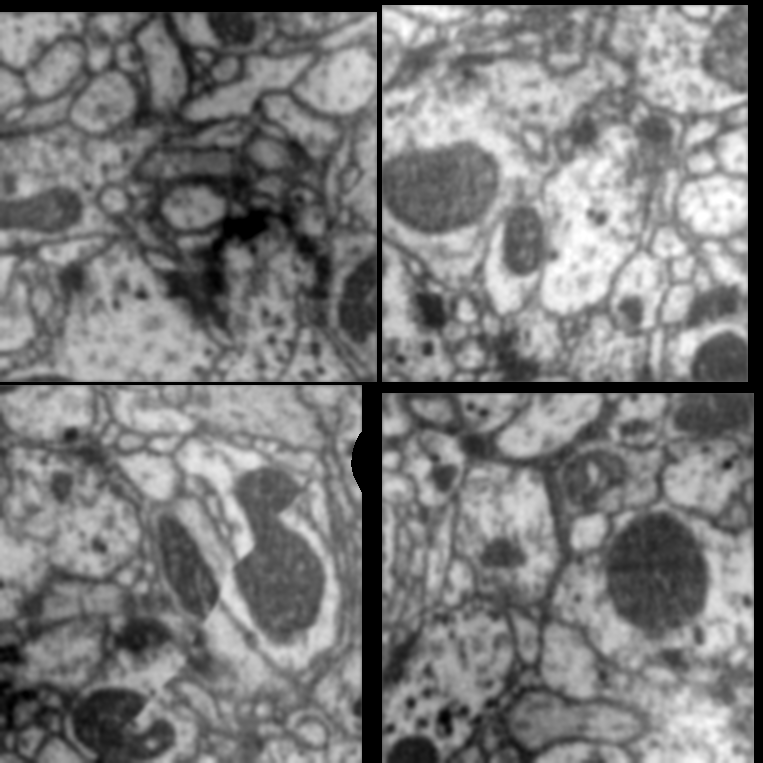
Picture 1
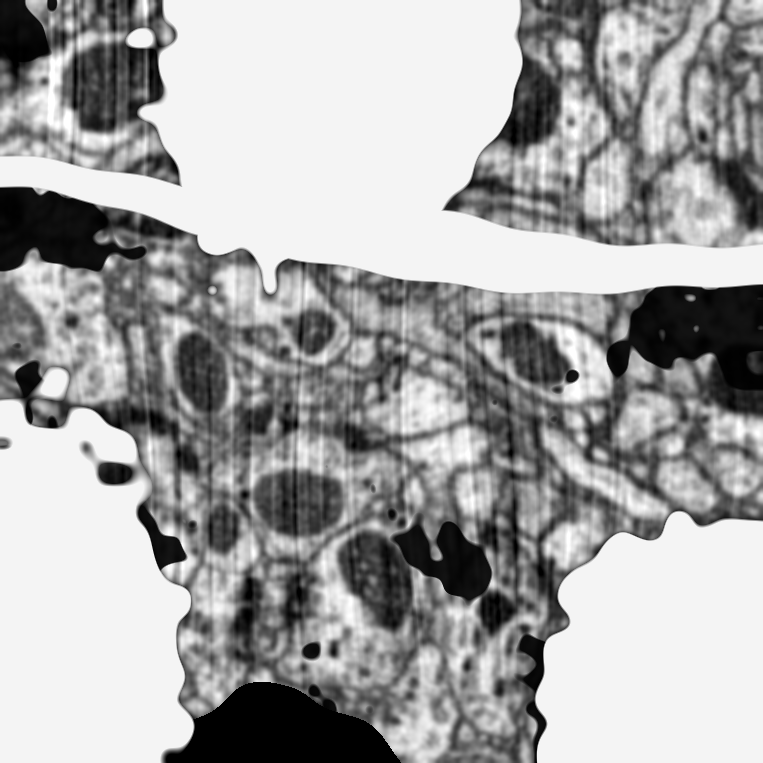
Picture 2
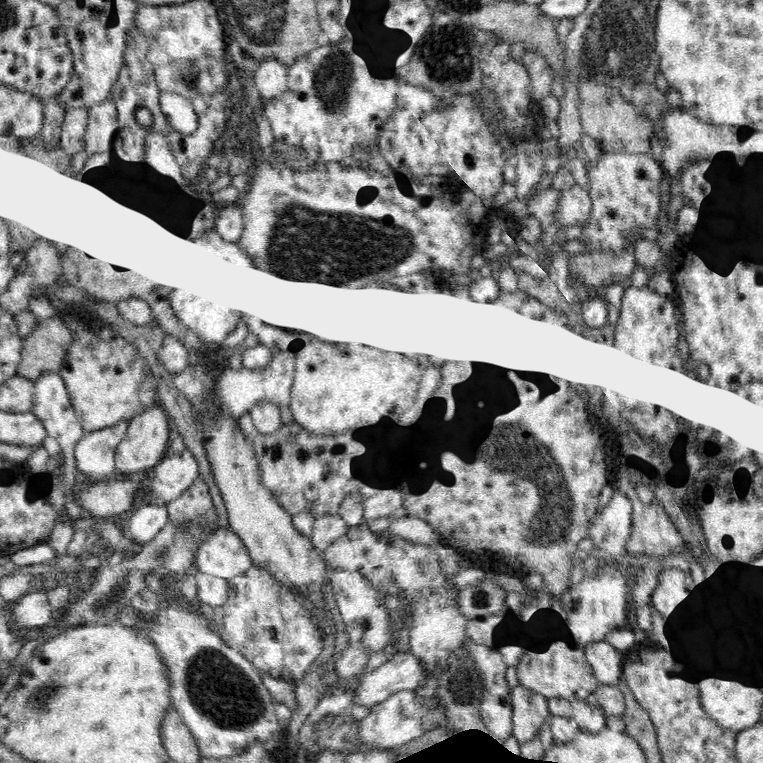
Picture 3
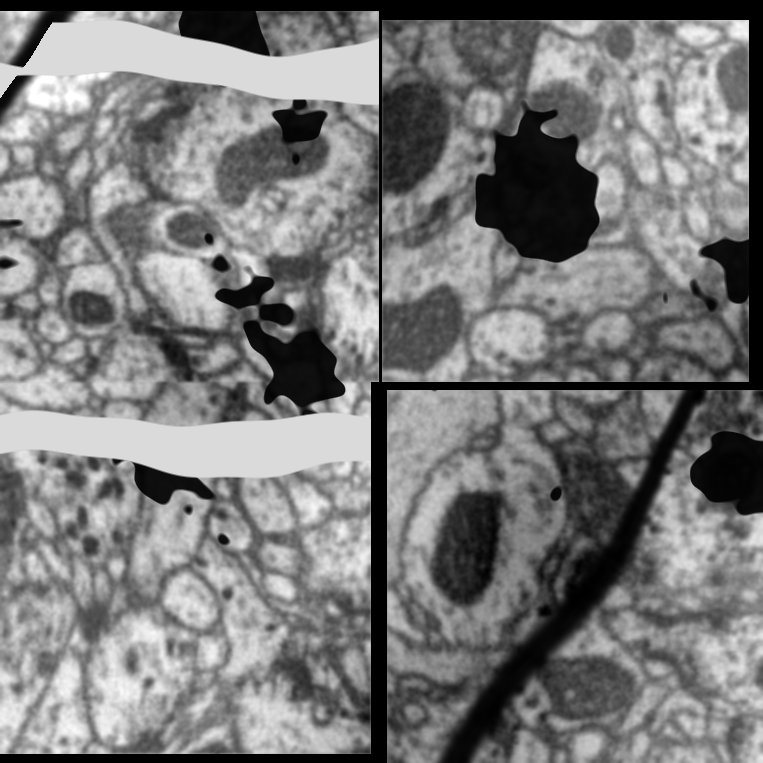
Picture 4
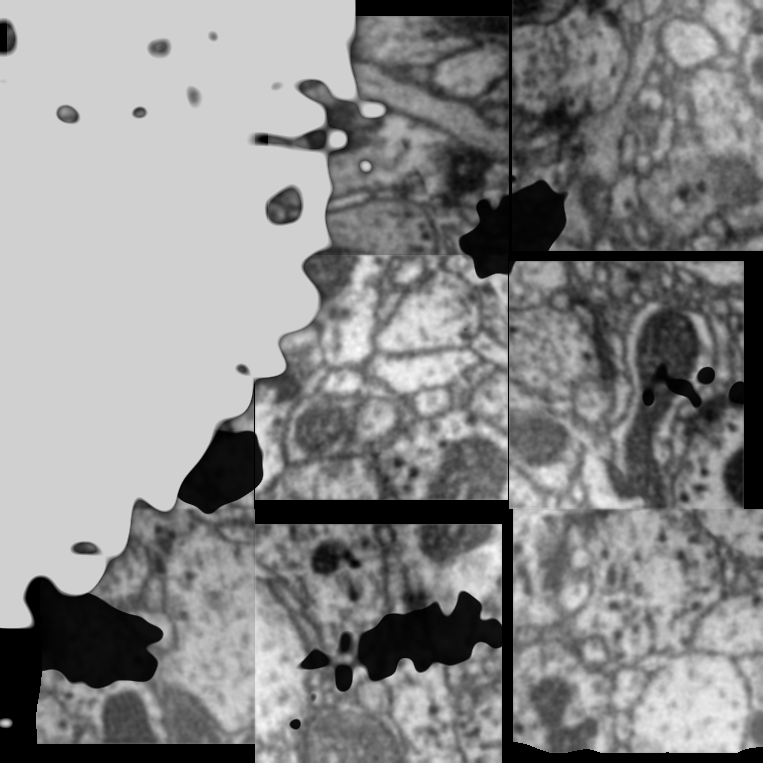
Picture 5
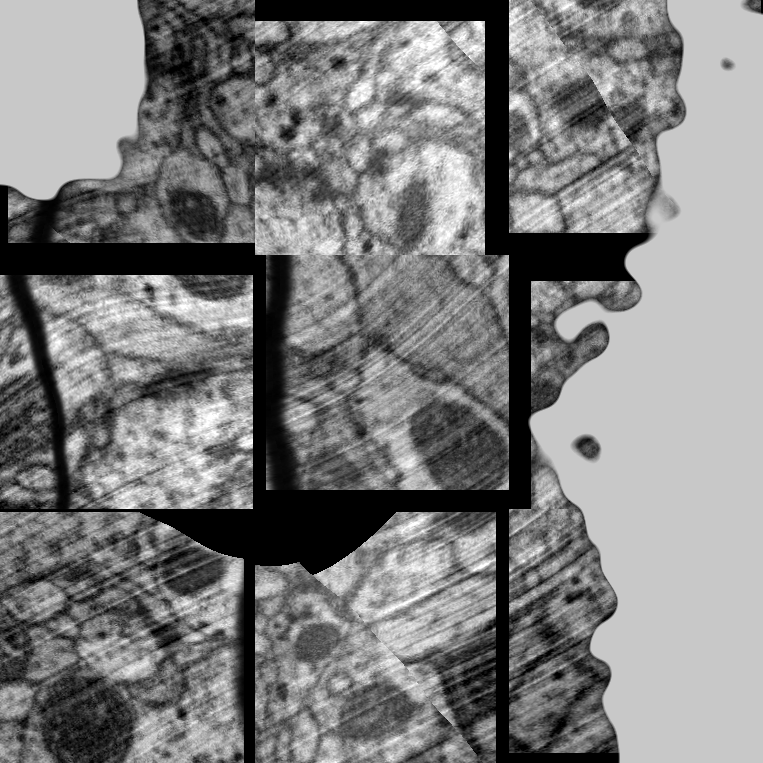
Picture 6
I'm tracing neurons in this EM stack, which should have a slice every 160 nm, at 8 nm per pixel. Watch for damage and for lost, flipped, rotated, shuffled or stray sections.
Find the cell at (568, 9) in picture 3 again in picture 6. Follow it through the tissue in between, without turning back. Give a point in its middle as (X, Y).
(295, 416)

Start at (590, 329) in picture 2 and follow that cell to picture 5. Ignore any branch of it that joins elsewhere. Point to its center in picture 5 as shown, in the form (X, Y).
(393, 228)

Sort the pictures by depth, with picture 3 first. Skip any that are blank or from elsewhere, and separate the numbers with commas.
3, 4, 6, 1, 2, 5

